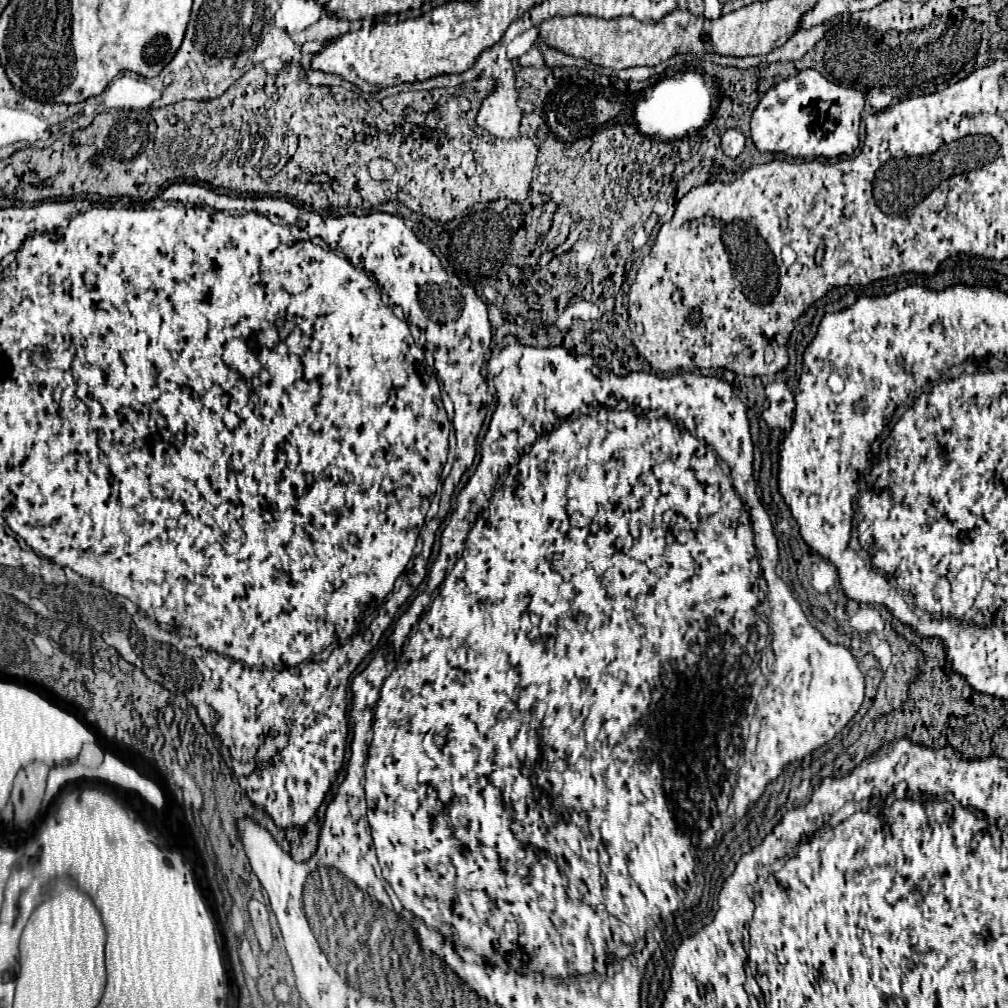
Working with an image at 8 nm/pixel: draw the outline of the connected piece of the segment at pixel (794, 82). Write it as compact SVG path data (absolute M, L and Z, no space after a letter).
M801 70L797 76L781 80L759 100L751 118L751 138L759 152L783 152L793 158L813 160L813 158L835 158L841 154L853 154L859 146L859 124L863 108L865 102L859 90L833 84L817 70Z

